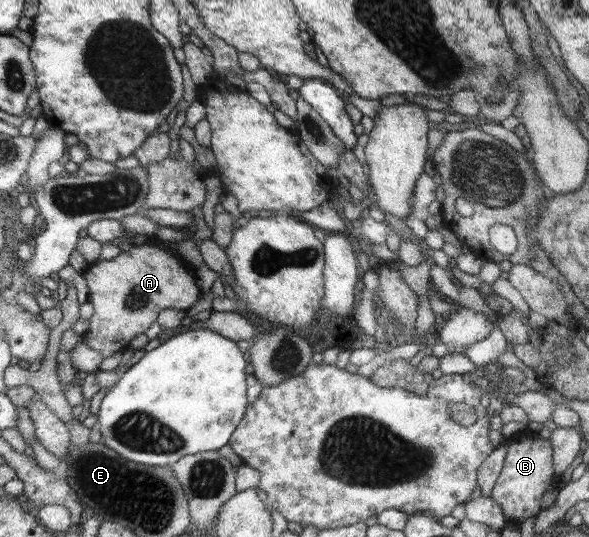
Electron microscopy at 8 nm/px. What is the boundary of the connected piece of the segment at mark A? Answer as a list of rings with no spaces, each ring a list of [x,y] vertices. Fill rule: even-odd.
[[[143,240],[133,242],[133,246],[128,251],[120,252],[112,260],[89,265],[83,275],[89,288],[88,300],[94,306],[94,313],[89,319],[90,325],[85,333],[86,344],[100,352],[104,358],[122,352],[136,336],[148,332],[152,324],[158,320],[160,312],[164,312],[166,308],[189,309],[200,296],[196,280],[184,268],[181,258],[176,258]]]

